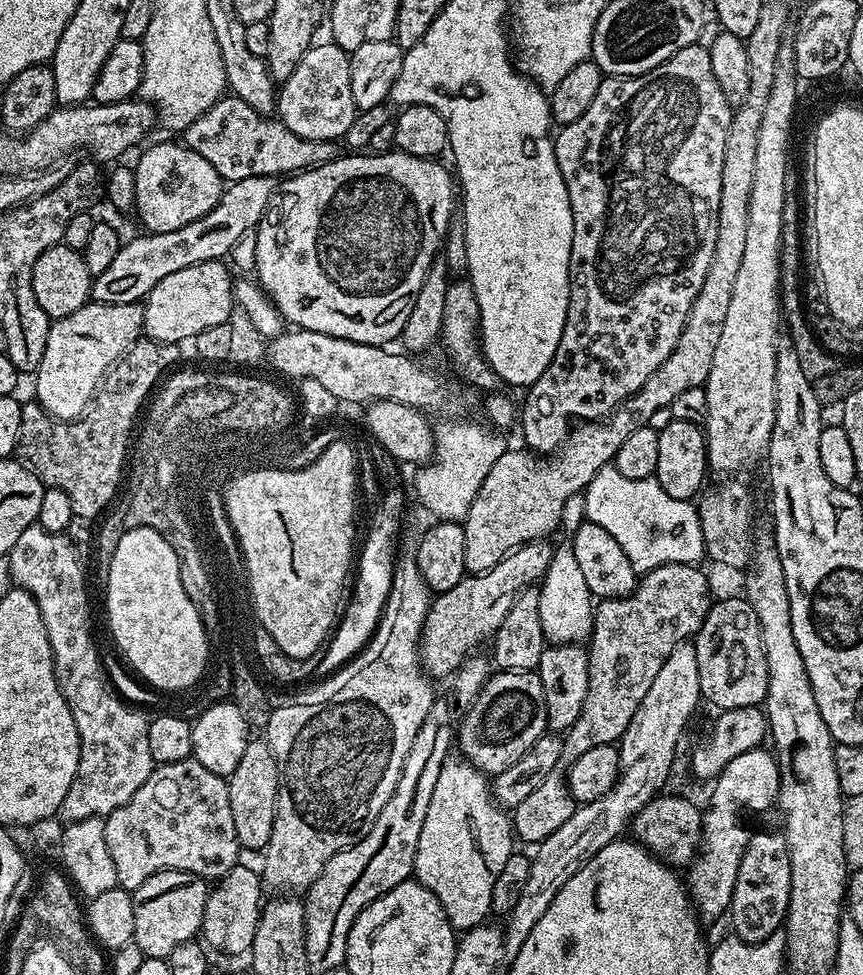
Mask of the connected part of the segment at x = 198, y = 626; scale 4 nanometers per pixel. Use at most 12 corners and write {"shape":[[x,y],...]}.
{"shape":[[155,532],[114,550],[108,632],[160,694],[190,690],[210,640]]}

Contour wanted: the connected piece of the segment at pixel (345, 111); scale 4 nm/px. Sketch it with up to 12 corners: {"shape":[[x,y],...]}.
{"shape":[[313,43],[278,88],[278,119],[339,141],[358,109],[349,53]]}

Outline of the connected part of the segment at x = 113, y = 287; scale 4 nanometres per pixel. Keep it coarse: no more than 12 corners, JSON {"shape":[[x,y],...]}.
{"shape":[[214,210],[125,239],[95,303],[143,301],[169,274],[225,259]]}

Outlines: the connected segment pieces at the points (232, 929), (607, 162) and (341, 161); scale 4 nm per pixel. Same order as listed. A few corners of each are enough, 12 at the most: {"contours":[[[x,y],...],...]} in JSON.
{"contours":[[[232,865],[206,902],[201,935],[213,951],[255,945],[259,873]],[[697,42],[555,133],[568,313],[551,454],[670,358],[718,242],[733,105]],[[439,159],[283,181],[256,276],[297,329],[395,341],[454,223]]]}

